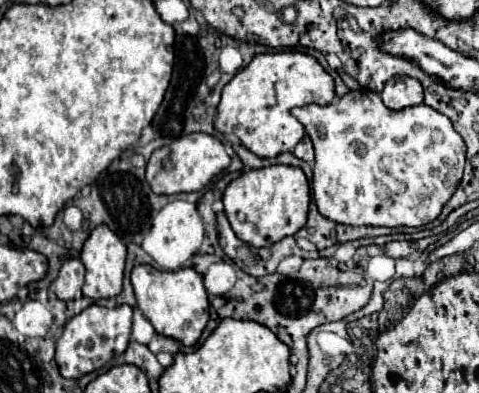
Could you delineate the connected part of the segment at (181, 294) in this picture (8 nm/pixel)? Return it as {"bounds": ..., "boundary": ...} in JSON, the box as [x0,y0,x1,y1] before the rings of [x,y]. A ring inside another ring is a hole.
{"bounds":[132,266,210,346],"boundary":[[[136,266],[132,270],[132,286],[138,308],[152,322],[158,334],[178,340],[184,346],[194,346],[198,342],[210,318],[208,294],[200,274],[196,274],[192,268],[160,272],[152,266]]]}

